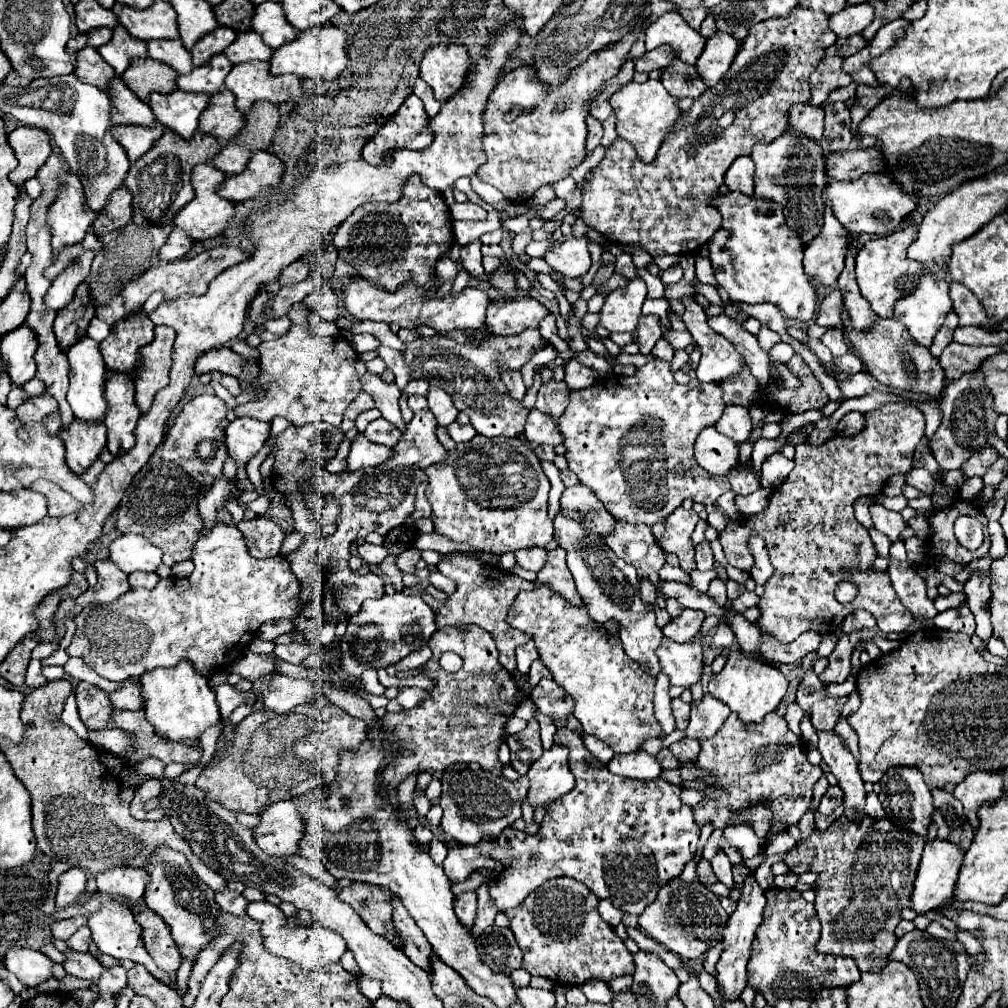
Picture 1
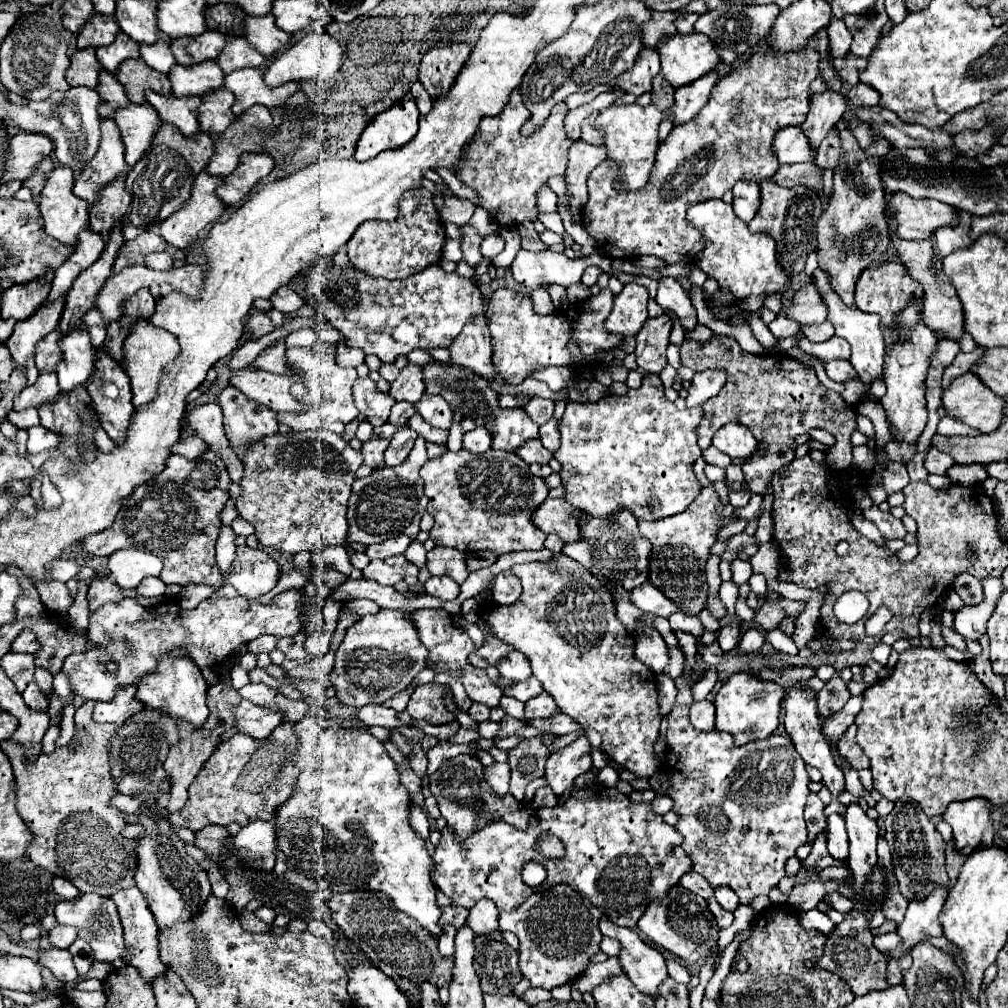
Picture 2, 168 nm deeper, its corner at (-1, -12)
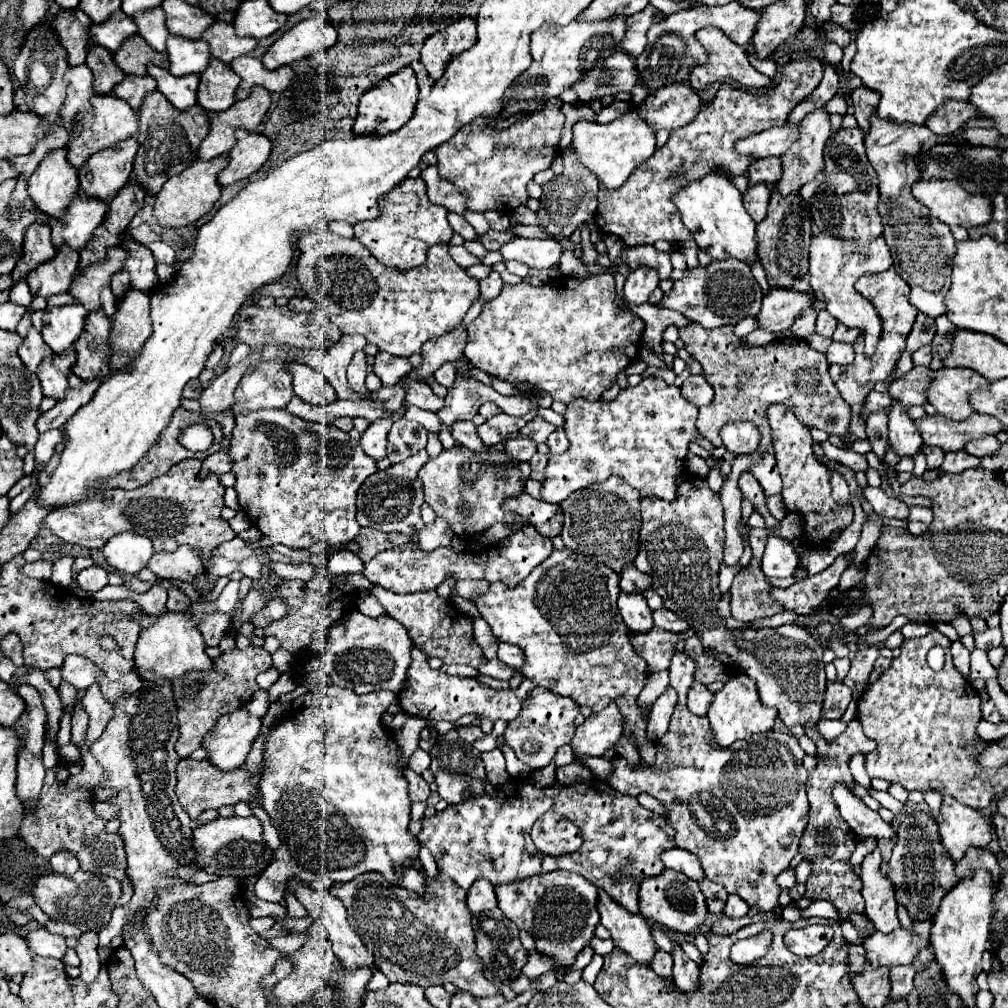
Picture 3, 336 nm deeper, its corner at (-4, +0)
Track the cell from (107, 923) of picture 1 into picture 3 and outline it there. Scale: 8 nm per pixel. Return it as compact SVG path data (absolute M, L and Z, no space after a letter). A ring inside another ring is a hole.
M78 871L72 877L64 877L64 875L56 875L56 873L48 875L48 877L40 877L38 885L32 889L32 895L34 895L38 907L50 919L68 921L68 923L80 927L82 931L98 933L102 927L108 925L108 911L114 911L116 901L122 895L122 889L120 889L120 883L112 877L100 877L100 875Z

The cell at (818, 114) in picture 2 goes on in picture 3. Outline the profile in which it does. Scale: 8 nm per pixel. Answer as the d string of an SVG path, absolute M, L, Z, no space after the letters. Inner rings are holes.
M820 107L806 115L800 123L800 137L796 145L792 145L792 149L788 149L788 153L782 157L784 175L776 185L772 185L772 189L788 195L810 181L816 171L824 167L822 153L830 135L830 113L826 107Z

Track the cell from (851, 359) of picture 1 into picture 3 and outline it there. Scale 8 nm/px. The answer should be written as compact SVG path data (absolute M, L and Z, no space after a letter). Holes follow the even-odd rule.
M832 343L828 347L828 363L836 363L836 365L850 365L854 361L854 347L852 345L844 345L844 343Z

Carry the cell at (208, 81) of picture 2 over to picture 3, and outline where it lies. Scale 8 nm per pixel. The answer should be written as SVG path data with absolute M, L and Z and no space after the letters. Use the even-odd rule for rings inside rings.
M170 37L166 51L170 57L170 73L176 77L184 77L192 73L200 75L212 59L210 47L202 39L180 41L180 37Z

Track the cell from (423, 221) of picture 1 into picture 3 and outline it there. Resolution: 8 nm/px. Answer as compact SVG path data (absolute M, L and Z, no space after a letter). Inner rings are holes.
M422 177L404 179L392 193L380 199L382 217L374 221L360 221L354 225L354 237L386 267L394 269L412 269L420 267L426 261L426 253L432 245L448 243L454 235L448 223L448 211L440 205L434 205L426 195L426 185Z

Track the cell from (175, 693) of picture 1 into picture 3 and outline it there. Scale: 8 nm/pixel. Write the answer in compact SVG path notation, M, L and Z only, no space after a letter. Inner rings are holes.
M164 613L152 629L146 629L140 633L134 663L136 673L144 681L152 681L156 685L172 683L180 677L184 677L188 671L212 671L212 659L204 653L204 639L200 637L200 631L196 629L196 619L184 613Z

